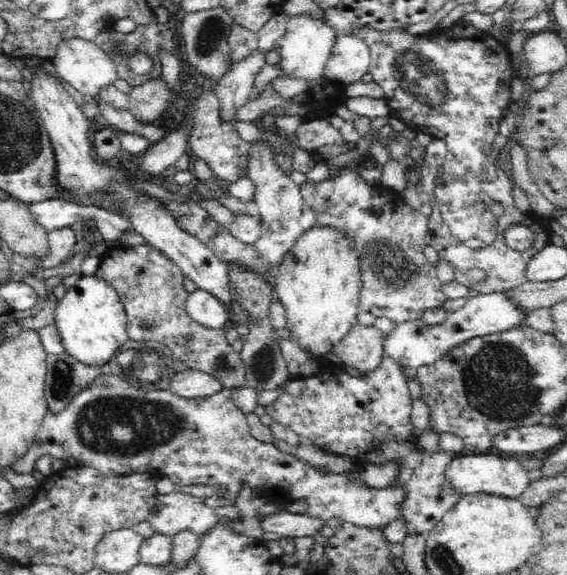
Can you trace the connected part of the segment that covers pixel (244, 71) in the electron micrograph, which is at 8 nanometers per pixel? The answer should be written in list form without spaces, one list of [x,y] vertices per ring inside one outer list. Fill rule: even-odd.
[[[254,50],[246,59],[236,62],[217,82],[215,93],[220,100],[219,114],[223,121],[231,123],[237,110],[249,102],[257,73],[265,64],[265,53]]]

